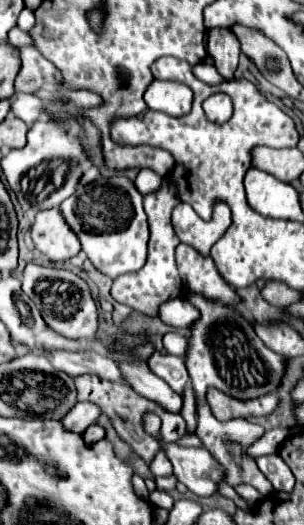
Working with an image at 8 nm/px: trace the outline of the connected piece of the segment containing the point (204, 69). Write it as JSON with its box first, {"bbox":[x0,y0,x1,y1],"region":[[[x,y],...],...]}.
{"bbox":[193,63,224,85],"region":[[[199,63],[193,67],[193,73],[199,80],[209,85],[217,85],[224,80],[214,65]]]}

